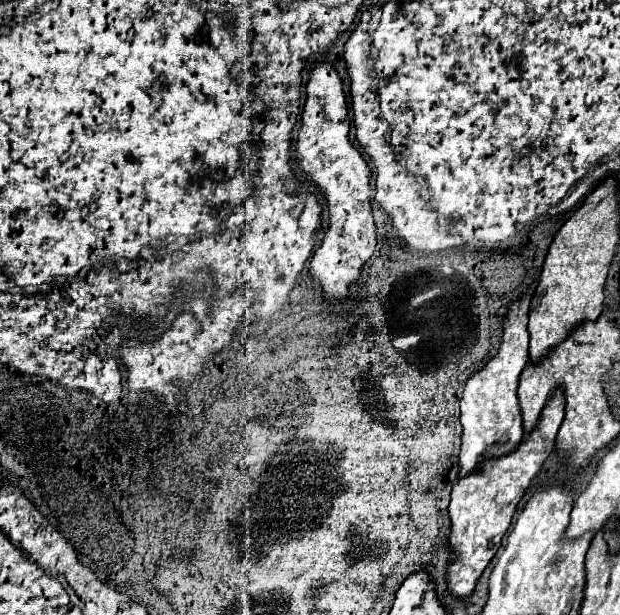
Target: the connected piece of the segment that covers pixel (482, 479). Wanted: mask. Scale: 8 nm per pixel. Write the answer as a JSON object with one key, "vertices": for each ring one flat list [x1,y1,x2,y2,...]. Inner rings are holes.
{"vertices":[[556,389,550,395,548,403,544,405,534,431,526,433,520,445,512,453,500,459,484,459,478,469,456,481,450,501,450,521,452,521,450,545,454,561,448,567,448,589,452,591,452,595,470,597,470,593,474,591,478,577,500,549,502,537,512,523,516,505,520,503,530,481,538,475,542,463,550,455,562,419,564,419,564,391]]}

